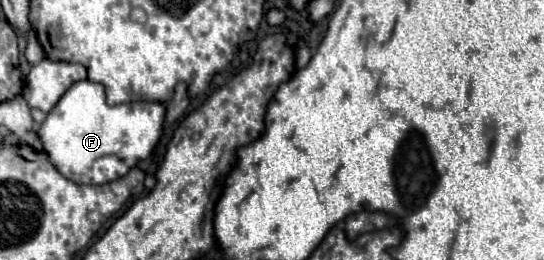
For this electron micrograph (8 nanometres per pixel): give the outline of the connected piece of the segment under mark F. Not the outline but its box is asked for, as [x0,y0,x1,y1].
[38,80,166,184]

